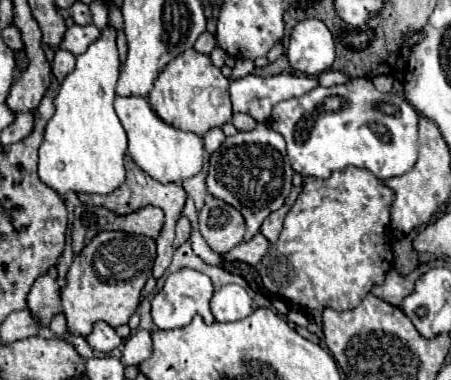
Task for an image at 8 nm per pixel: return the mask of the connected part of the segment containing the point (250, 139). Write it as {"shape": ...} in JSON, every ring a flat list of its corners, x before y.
{"shape":[[257,124,251,132,237,132,227,138,215,154,211,154,207,188,215,198,225,200,243,214,247,224,245,240,251,240,259,232,263,220,285,204,293,176,293,168,285,160,285,140,269,124]]}

